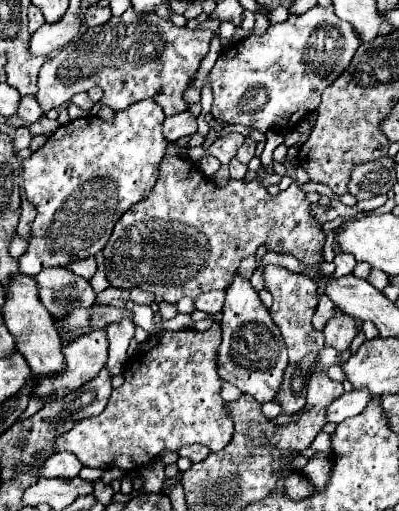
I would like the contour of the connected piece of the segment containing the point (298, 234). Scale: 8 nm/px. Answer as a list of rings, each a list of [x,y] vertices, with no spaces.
[[[165,156],[155,188],[149,192],[149,196],[139,200],[139,204],[131,206],[131,212],[121,216],[113,228],[107,248],[103,248],[109,284],[123,290],[139,286],[153,292],[155,296],[161,296],[165,302],[177,302],[183,296],[197,298],[201,292],[225,290],[239,262],[255,254],[259,246],[265,246],[267,252],[291,254],[305,266],[317,268],[323,262],[323,244],[319,244],[319,232],[321,240],[325,234],[321,224],[311,216],[311,202],[305,198],[305,192],[297,184],[291,184],[277,196],[269,196],[261,186],[261,177],[265,175],[267,172],[261,165],[258,177],[249,182],[229,180],[225,186],[217,186],[215,180],[205,178],[197,164],[191,160]]]

